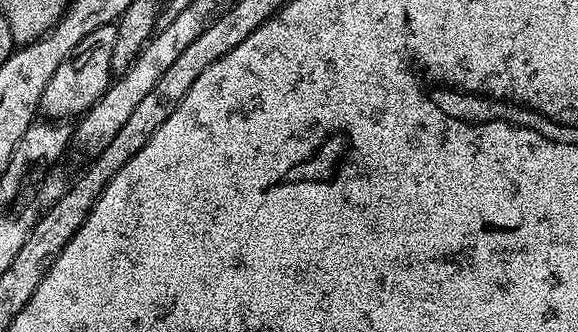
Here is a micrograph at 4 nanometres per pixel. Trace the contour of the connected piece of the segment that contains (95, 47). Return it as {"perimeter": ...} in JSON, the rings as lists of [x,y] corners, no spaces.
{"perimeter":[[[116,25],[95,28],[95,32],[83,36],[83,40],[75,44],[72,54],[63,60],[63,64],[59,64],[59,68],[55,68],[51,80],[47,80],[47,88],[43,88],[39,107],[40,113],[46,119],[73,120],[84,115],[96,102],[101,101],[111,85],[111,56],[116,30]]]}

